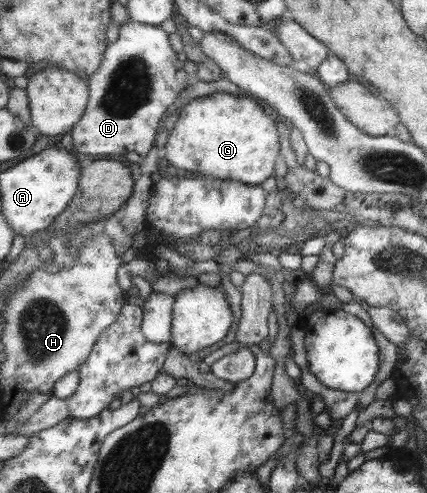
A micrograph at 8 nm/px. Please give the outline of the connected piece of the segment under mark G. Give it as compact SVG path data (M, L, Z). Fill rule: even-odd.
M215 92L189 99L178 108L178 118L168 133L164 146L165 159L172 172L200 172L220 180L260 185L274 176L278 156L278 133L274 122L249 96Z

